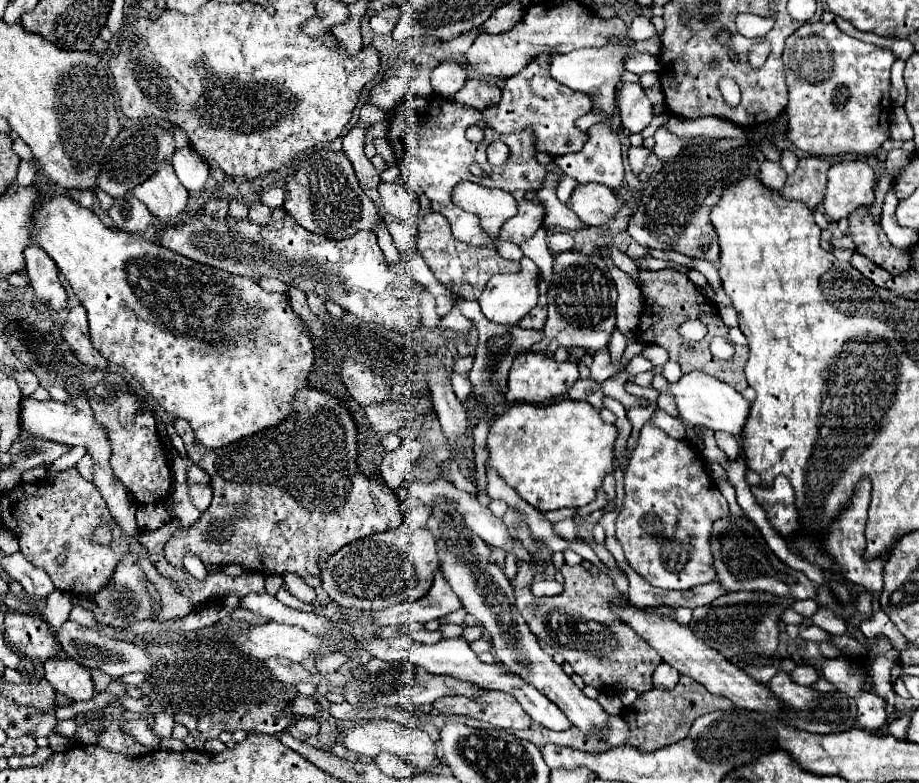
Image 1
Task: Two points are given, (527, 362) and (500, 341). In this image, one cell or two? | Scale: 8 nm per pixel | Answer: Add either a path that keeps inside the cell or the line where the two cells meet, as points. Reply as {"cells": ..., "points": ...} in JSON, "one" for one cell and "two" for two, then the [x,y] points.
{"cells":"two","points":[[511,403],[507,403],[505,399],[508,374],[511,365],[515,360],[515,357],[518,354],[520,354],[520,352],[522,352]]}

